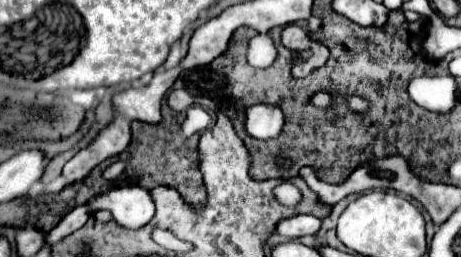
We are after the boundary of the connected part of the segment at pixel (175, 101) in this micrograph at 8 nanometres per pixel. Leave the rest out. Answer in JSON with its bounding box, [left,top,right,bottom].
[169,90,197,110]

